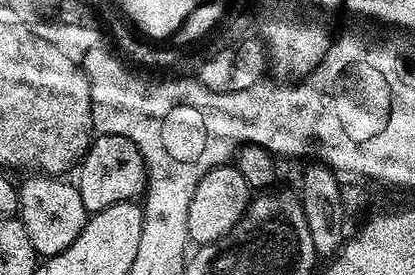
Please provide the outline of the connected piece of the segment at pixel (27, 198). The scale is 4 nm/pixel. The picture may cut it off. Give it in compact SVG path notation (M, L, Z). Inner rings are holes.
M35 171L17 185L23 226L29 235L29 243L33 243L36 254L43 259L57 256L67 246L68 241L81 235L81 231L87 225L89 214L78 188L72 182L70 185L63 180L67 179Z

